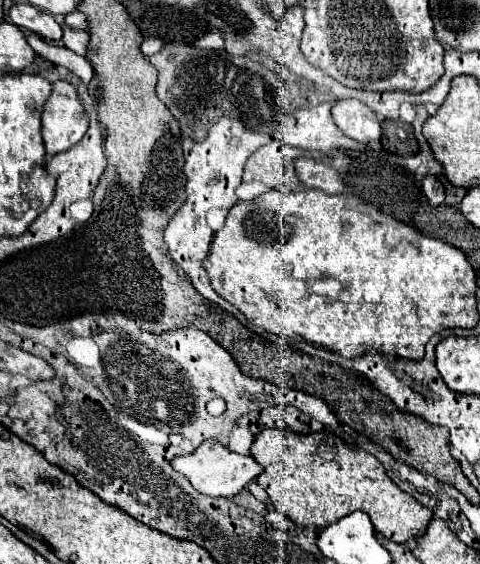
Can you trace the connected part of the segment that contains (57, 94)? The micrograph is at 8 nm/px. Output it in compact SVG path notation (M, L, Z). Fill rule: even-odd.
M66 81L52 83L52 93L42 111L42 141L48 155L76 145L88 129L88 117L76 89Z

